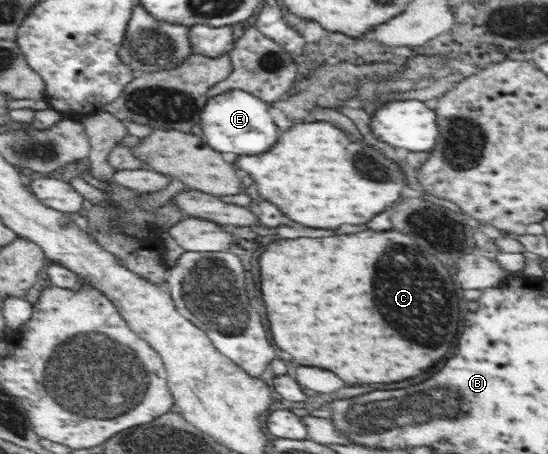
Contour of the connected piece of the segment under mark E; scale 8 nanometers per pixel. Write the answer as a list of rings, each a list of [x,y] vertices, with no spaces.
[[[230,90],[206,101],[199,124],[204,137],[216,151],[236,155],[258,155],[268,151],[278,141],[278,127],[272,120],[269,104],[250,92]]]

